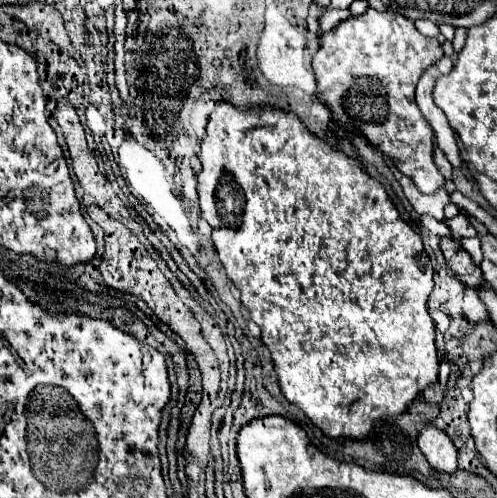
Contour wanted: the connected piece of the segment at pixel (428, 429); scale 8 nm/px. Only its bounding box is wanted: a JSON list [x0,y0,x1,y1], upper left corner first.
[418,425,458,473]

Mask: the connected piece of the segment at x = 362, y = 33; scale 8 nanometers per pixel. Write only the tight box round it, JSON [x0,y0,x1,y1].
[312,9,444,195]

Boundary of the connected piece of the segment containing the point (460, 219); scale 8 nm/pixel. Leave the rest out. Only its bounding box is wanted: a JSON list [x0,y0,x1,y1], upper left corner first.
[442,215,476,237]

